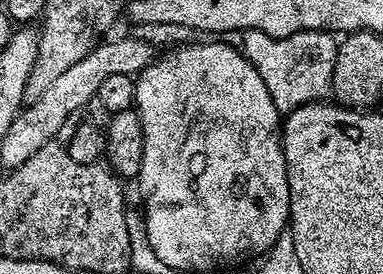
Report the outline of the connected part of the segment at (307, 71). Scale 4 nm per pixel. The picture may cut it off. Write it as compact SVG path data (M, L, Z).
M247 30L241 38L242 53L262 76L277 110L282 114L307 103L322 101L332 93L338 41L330 31L301 30L289 37L275 38L258 30Z

